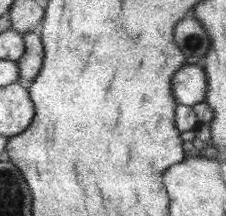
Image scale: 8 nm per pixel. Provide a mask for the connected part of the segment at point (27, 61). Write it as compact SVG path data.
M40 31L26 33L24 36L27 50L25 56L18 61L22 72L19 84L30 88L42 73L46 58L45 43Z

